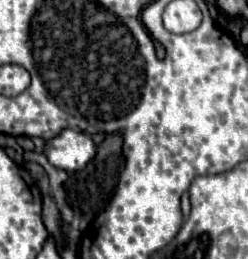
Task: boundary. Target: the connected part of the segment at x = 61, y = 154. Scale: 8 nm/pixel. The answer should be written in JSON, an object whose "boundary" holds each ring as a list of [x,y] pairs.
{"boundary":[[[66,129],[46,143],[48,161],[54,167],[64,169],[68,173],[84,169],[94,155],[96,155],[94,141],[88,135],[74,129]]]}

